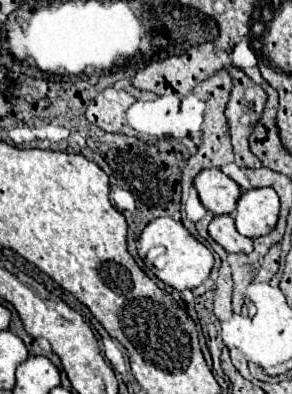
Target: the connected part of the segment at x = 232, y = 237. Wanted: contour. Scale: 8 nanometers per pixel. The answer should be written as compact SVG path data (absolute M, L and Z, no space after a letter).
M231 214L215 216L213 222L209 224L209 236L217 244L221 244L227 252L245 252L245 254L253 252L253 240L237 232Z

